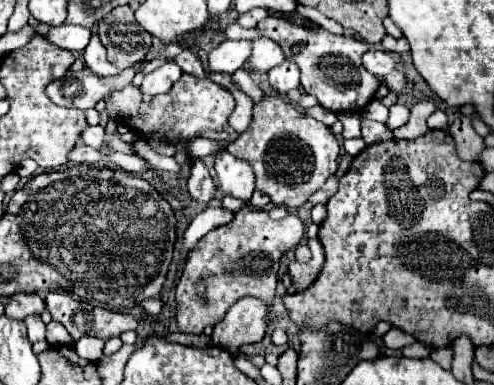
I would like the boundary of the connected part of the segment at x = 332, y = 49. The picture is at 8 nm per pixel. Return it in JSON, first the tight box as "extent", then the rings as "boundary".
{"extent":[258,16,380,112],"boundary":[[[270,16],[258,24],[264,28],[264,34],[282,46],[286,60],[296,62],[302,72],[302,88],[306,94],[318,98],[320,106],[330,112],[358,112],[364,110],[366,104],[374,98],[380,80],[364,70],[360,56],[370,50],[370,46],[354,36],[336,36],[326,30],[310,32],[304,26],[290,24],[282,16]]]}

